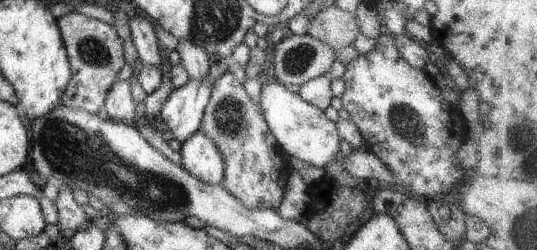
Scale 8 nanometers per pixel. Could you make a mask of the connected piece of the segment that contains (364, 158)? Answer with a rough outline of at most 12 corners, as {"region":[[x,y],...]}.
{"region":[[367,149],[353,150],[342,166],[355,179],[395,183],[393,172]]}

